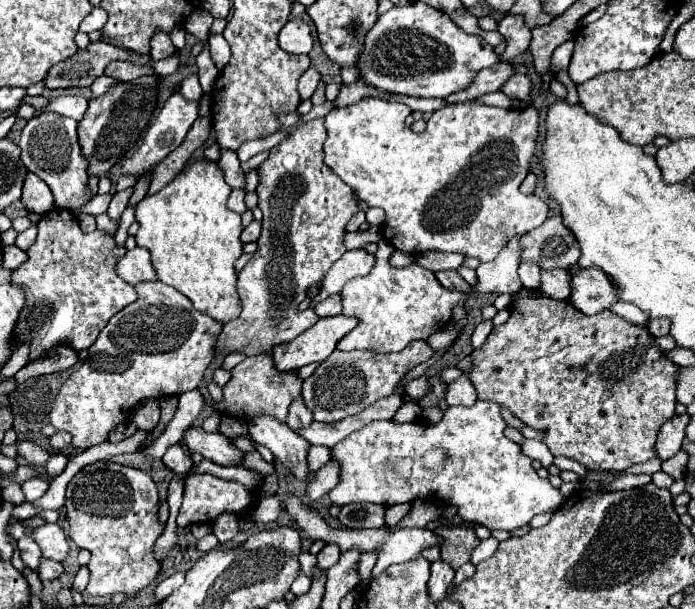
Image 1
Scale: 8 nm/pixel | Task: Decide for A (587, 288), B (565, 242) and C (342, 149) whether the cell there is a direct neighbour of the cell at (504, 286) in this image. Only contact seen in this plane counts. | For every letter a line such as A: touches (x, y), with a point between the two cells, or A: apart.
A: apart
B: touches (521, 249)
C: touches (500, 250)

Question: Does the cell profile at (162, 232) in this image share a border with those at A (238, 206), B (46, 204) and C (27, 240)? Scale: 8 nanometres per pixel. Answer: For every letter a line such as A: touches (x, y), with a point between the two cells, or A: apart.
A: touches (228, 205)
B: apart
C: apart

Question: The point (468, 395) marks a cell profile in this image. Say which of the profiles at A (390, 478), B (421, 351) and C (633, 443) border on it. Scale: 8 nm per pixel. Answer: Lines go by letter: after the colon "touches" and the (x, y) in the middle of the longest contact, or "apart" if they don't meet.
A: touches (464, 406)
B: apart
C: touches (472, 386)

